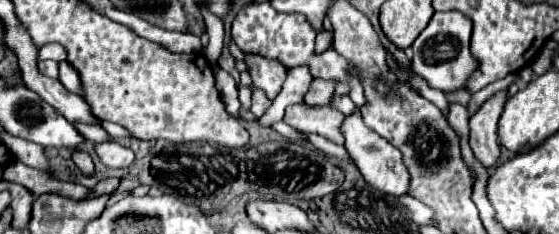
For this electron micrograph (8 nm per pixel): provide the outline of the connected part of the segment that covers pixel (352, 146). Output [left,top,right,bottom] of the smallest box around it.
[342,109,408,195]

